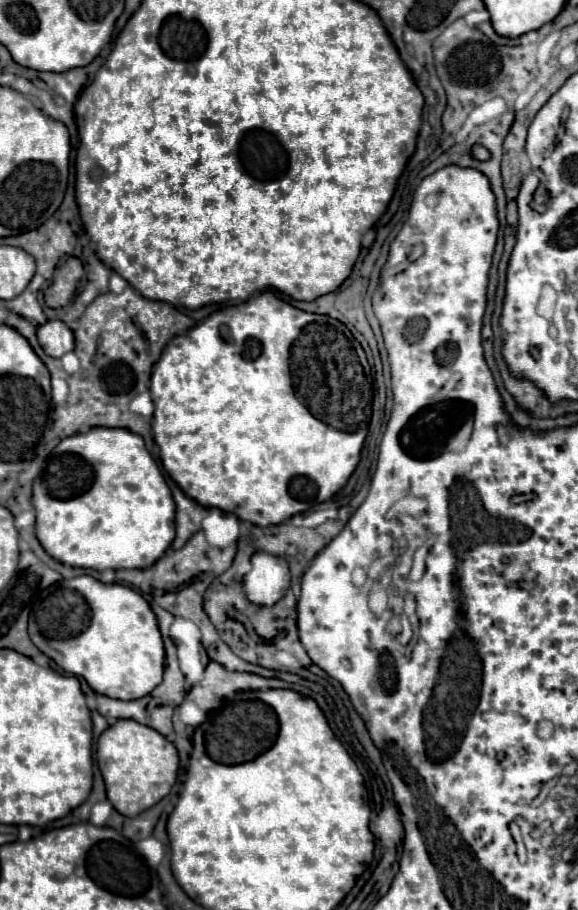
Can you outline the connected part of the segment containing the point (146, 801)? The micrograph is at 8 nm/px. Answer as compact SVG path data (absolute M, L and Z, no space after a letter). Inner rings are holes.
M116 721L112 727L108 727L98 739L96 761L106 783L108 801L126 817L136 817L164 799L178 775L176 747L156 729L138 721Z

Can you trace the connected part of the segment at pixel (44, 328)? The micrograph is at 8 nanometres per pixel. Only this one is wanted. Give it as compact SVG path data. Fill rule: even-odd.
M48 321L40 325L38 341L50 357L62 357L68 351L74 351L74 333L62 321Z

